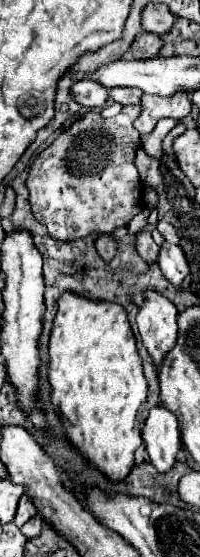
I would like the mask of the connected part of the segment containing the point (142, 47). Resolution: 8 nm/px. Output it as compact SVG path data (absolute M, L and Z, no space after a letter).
M141 32L135 38L135 42L131 44L129 52L137 60L147 60L147 58L155 58L161 48L163 48L163 40L159 36L149 34L149 32Z

